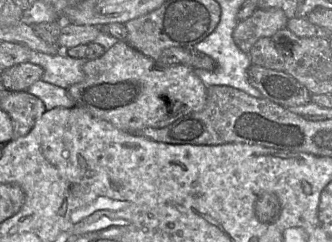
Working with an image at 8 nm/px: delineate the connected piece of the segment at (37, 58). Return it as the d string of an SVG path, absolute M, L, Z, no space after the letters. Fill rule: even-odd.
M32 50L28 61L43 68L42 81L67 90L84 79L83 66L87 60L72 58L64 51L51 55Z

